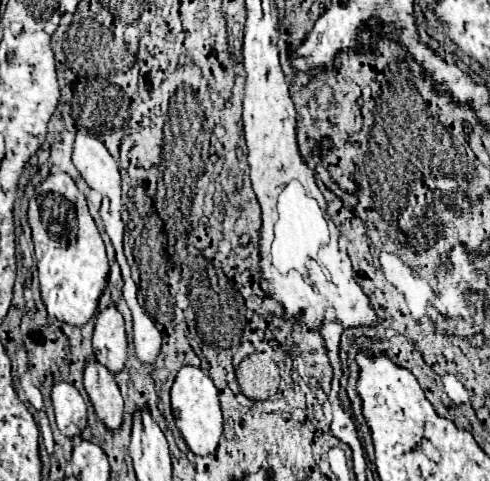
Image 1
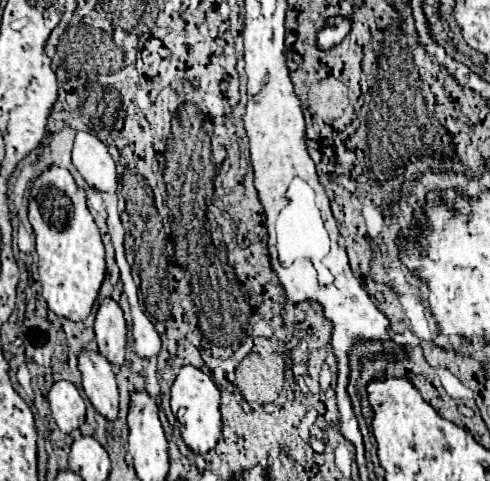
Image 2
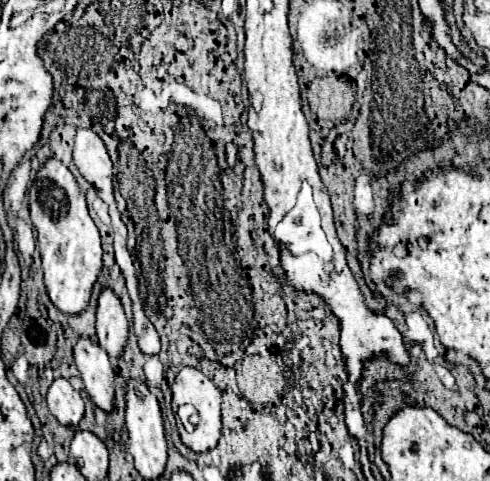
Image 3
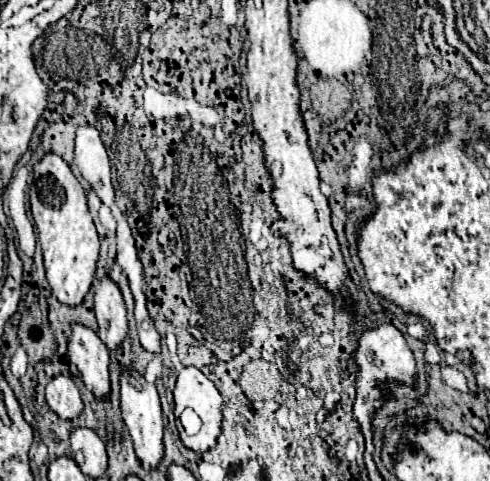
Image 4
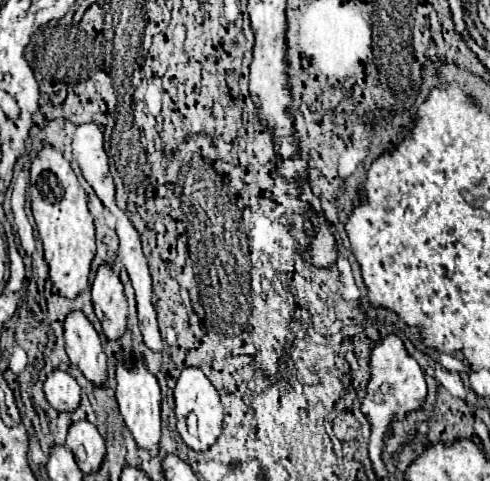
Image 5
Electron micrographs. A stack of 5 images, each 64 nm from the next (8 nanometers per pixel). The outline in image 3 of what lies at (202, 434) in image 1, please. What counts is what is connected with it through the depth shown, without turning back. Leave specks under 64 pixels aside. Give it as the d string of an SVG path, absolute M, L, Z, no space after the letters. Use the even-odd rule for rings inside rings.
M182 368L172 384L172 408L177 411L177 416L184 428L180 428L182 442L194 450L194 452L206 452L212 450L220 438L222 422L220 422L220 390L214 386L214 382L204 376L198 368Z

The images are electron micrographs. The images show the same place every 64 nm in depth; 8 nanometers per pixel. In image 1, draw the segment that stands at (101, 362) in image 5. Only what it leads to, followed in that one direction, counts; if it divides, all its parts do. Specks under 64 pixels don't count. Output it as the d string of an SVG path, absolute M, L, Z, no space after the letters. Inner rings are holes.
M88 360L84 366L84 388L98 418L112 430L122 424L122 396L114 374L98 360Z

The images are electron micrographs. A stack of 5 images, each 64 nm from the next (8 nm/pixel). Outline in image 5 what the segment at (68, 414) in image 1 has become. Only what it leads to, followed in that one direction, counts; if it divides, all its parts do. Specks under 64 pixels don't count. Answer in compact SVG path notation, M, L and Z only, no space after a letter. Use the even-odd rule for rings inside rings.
M52 370L44 382L44 394L52 408L60 412L70 412L80 404L80 386L64 370Z

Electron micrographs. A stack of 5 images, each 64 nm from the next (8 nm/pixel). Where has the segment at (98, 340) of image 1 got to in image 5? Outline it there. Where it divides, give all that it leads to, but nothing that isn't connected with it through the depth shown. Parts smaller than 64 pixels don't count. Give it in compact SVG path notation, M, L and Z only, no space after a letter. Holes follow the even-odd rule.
M104 262L98 266L96 278L92 282L92 304L94 312L104 328L108 340L116 340L126 330L128 304L124 296L124 286L114 272L112 264Z

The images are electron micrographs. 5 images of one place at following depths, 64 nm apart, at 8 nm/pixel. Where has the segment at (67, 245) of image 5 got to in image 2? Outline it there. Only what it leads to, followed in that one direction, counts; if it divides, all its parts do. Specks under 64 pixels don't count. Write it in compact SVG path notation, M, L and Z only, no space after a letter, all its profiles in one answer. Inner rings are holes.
M50 166L32 184L28 220L36 234L36 252L40 258L38 272L48 308L70 320L84 320L100 290L106 262L100 230L86 208L84 192L76 186L66 168Z

